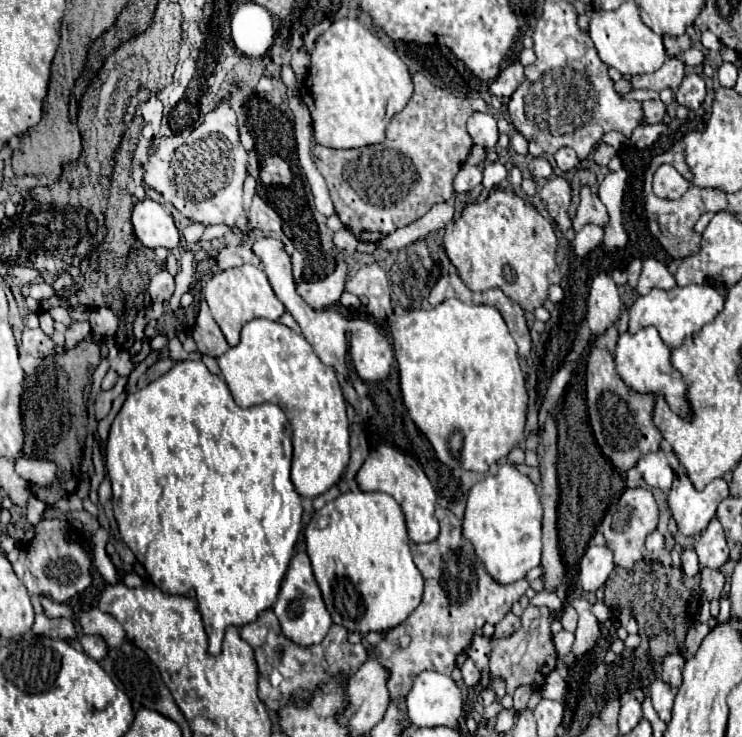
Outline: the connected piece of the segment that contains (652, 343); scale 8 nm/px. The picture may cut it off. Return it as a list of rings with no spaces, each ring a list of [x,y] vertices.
[[[643,328],[637,334],[621,334],[617,340],[615,350],[615,364],[617,372],[623,378],[623,382],[633,388],[639,394],[653,394],[663,396],[669,404],[669,408],[679,414],[683,420],[691,420],[691,406],[687,402],[687,384],[683,376],[673,368],[671,364],[671,348],[661,340],[659,332],[655,328]]]

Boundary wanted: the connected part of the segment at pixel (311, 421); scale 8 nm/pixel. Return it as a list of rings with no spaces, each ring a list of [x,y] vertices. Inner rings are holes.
[[[251,320],[241,330],[241,342],[233,348],[229,348],[223,356],[215,358],[227,386],[233,394],[233,400],[247,408],[263,402],[271,402],[283,408],[291,422],[293,430],[293,464],[291,464],[291,482],[295,490],[303,498],[315,498],[323,492],[327,492],[331,486],[335,486],[349,462],[349,420],[347,420],[347,406],[341,392],[341,386],[337,382],[335,370],[331,366],[325,366],[311,344],[305,340],[303,334],[297,334],[295,330],[283,326],[281,322],[273,320]]]

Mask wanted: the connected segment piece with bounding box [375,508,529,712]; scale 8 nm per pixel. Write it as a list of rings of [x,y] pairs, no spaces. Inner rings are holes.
[[[439,508],[437,520],[441,524],[441,532],[433,542],[411,544],[413,562],[425,580],[423,600],[405,622],[383,632],[381,642],[375,646],[379,664],[389,672],[389,698],[399,702],[401,712],[407,712],[405,696],[411,690],[417,674],[423,670],[451,674],[455,668],[455,658],[467,650],[475,630],[479,630],[485,622],[501,622],[511,610],[513,602],[517,602],[529,590],[529,582],[525,578],[503,586],[485,574],[483,564],[475,558],[473,546],[461,534],[461,520],[451,510]]]

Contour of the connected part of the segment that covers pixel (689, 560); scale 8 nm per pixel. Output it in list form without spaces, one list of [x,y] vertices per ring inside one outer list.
[[[685,548],[681,554],[681,568],[687,576],[695,576],[699,572],[699,560],[693,548]]]

